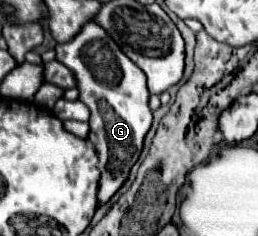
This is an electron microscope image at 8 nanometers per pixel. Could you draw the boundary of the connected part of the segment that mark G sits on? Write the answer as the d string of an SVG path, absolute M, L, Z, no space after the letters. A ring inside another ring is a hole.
M90 20L82 30L64 44L56 46L56 60L68 66L76 76L80 100L90 108L88 140L96 146L100 156L100 186L98 202L106 202L124 184L132 164L138 160L146 132L152 126L152 112L148 108L146 76L132 60L114 44L106 30ZM104 102L104 104L102 104Z

